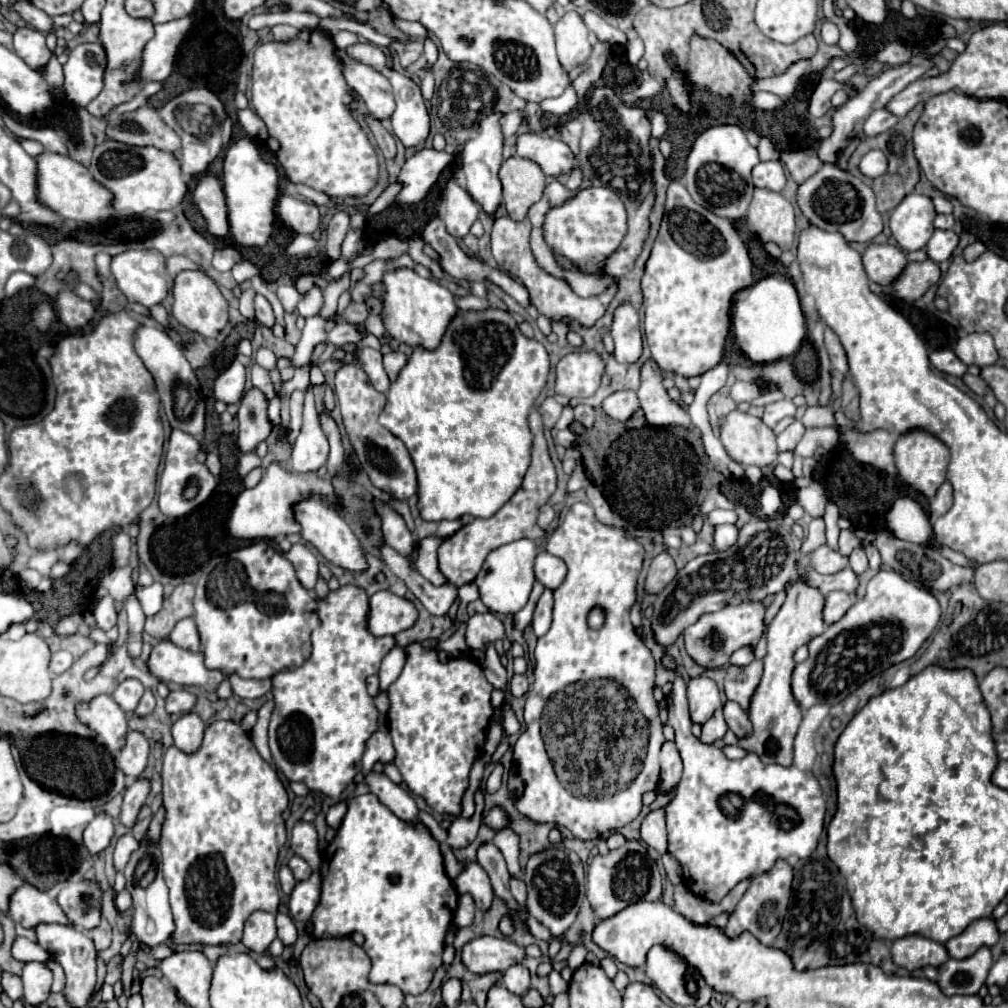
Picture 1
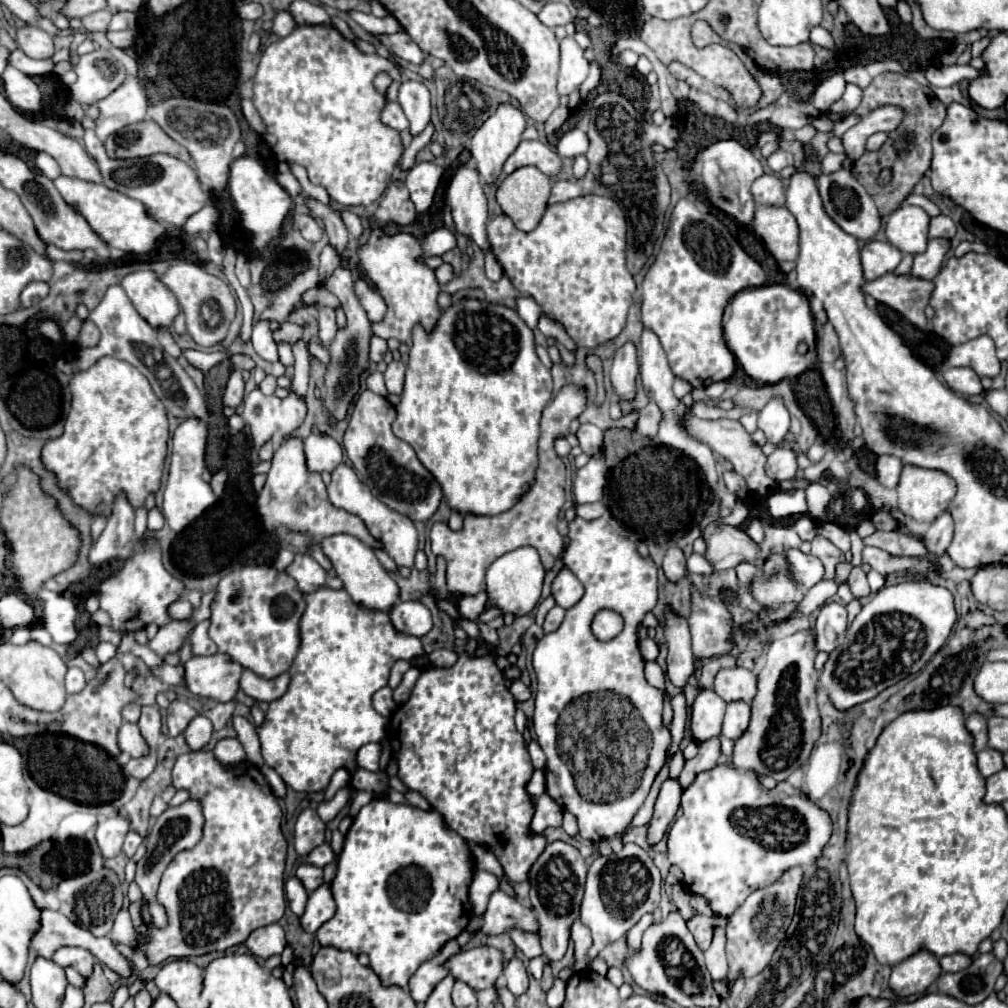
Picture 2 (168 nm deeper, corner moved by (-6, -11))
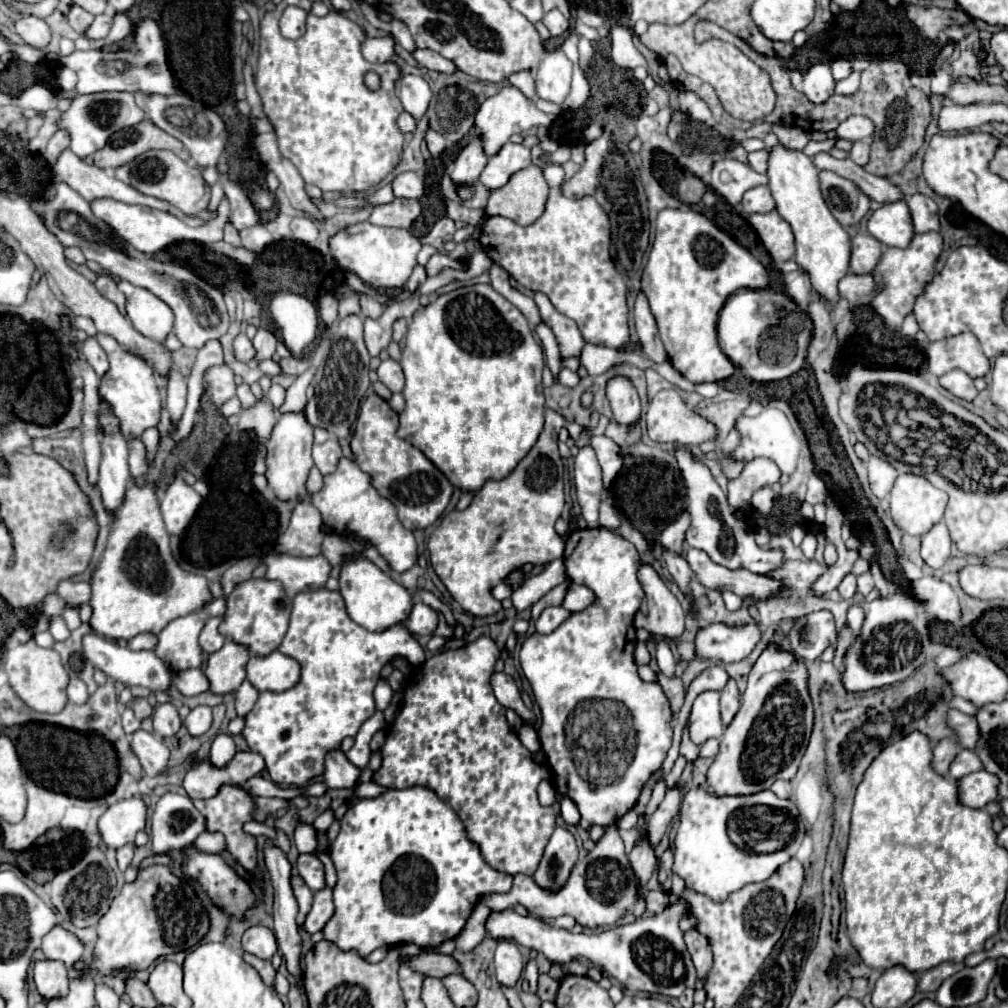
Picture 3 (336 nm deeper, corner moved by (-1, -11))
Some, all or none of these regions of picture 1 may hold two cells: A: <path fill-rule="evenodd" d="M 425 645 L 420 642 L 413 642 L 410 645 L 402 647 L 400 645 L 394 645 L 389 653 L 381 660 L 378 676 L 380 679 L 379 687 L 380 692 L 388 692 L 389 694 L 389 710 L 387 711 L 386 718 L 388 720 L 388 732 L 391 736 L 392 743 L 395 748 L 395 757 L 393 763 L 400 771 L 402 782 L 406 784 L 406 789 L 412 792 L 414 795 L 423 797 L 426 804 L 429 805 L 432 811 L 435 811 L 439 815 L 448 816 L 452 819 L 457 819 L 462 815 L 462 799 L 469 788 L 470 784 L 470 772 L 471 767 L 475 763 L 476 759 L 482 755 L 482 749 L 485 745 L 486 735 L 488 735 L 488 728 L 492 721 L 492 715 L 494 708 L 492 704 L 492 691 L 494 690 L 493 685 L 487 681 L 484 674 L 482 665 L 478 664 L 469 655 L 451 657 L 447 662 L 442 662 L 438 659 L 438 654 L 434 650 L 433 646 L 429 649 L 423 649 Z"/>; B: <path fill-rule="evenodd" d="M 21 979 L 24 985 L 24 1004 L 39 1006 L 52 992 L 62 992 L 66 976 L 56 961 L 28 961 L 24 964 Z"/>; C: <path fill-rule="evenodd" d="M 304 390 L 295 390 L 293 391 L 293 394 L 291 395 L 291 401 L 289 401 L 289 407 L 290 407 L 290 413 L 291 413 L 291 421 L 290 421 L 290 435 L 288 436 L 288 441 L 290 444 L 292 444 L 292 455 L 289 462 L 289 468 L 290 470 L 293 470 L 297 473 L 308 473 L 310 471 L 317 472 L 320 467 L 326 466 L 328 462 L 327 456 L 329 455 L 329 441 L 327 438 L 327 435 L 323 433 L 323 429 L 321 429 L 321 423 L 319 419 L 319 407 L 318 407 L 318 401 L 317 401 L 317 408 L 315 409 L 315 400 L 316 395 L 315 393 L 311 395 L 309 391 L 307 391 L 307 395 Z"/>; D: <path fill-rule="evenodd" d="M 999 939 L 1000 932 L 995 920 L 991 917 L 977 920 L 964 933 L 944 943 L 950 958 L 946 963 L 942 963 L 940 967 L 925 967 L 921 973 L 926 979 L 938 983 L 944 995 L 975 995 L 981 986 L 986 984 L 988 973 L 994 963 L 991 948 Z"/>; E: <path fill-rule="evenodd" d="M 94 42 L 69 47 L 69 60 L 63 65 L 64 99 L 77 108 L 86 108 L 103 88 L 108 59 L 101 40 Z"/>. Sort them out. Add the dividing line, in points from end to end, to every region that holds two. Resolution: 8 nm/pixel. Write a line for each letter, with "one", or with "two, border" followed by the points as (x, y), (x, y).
A: two, border (404, 647), (406, 659), (396, 678), (387, 687), (388, 691)
B: two, border (46, 962), (52, 973), (52, 991)
C: two, border (305, 395), (303, 398), (300, 428), (298, 435), (292, 443)
D: two, border (990, 948), (982, 945), (965, 958), (950, 959)
E: one

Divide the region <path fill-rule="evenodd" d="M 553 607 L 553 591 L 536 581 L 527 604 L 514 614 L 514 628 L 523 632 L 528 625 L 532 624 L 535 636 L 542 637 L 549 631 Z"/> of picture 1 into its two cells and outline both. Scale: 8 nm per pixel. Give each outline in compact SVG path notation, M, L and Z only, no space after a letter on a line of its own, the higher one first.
M536 581L534 583L527 604L525 604L520 611L517 611L517 613L514 614L514 628L523 632L528 625L532 624L535 606L537 606L537 601L541 597L541 594L543 594L544 589L546 588L541 582Z
M544 589L543 594L537 601L533 614L532 629L537 638L545 635L549 631L552 622L552 612L554 607L553 591Z

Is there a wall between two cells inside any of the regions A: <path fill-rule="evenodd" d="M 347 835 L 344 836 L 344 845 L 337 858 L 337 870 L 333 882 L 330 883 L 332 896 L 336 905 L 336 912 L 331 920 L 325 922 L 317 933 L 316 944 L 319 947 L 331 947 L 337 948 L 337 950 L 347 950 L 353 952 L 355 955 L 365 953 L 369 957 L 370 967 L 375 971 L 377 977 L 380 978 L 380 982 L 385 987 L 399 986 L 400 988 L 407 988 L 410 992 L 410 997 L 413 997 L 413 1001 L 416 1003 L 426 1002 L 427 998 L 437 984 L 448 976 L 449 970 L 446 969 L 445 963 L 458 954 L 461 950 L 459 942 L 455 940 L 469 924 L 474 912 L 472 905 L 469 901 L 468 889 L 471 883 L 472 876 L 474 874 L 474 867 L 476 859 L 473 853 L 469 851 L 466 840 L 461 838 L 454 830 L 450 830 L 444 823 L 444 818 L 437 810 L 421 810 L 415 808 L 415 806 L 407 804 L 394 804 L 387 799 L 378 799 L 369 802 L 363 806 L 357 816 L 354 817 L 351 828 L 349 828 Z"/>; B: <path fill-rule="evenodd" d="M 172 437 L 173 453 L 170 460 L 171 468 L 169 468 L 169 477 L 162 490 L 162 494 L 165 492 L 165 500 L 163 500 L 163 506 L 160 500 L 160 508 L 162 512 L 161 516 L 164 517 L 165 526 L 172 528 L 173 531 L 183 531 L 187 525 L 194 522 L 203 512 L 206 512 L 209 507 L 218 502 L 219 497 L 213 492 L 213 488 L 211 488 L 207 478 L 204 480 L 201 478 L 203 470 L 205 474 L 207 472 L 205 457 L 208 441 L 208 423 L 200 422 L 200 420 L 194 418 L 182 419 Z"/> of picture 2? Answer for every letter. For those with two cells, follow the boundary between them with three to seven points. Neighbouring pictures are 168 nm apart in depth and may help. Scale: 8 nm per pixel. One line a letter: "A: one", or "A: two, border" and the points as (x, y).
A: two, border (454, 939), (449, 939), (432, 958), (428, 958), (412, 973), (407, 987)
B: one

